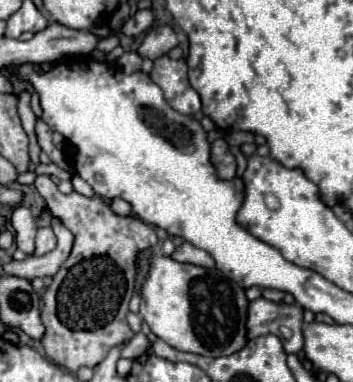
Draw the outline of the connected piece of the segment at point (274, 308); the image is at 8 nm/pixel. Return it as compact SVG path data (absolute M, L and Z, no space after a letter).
M263 297L249 303L247 309L247 339L255 339L259 335L279 335L279 327L287 325L293 331L291 339L283 339L283 347L287 353L299 353L303 349L303 333L301 333L303 311L297 305L273 303Z

